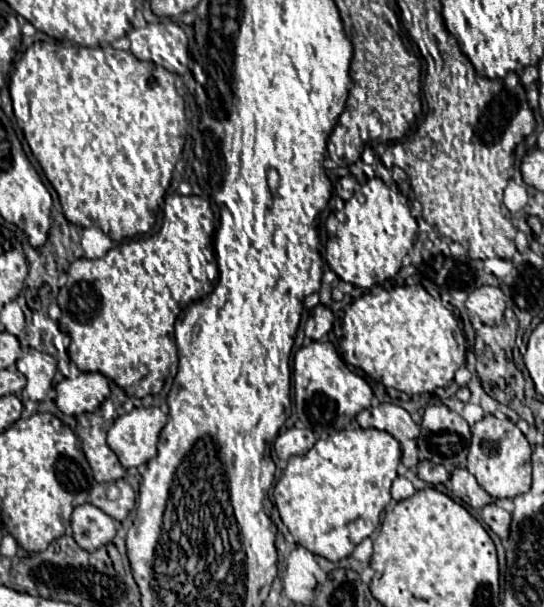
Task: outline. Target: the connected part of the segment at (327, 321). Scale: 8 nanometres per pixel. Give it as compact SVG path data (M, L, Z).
M319 303L311 309L311 315L305 323L305 335L309 339L323 339L331 331L331 325L333 325L331 309Z

